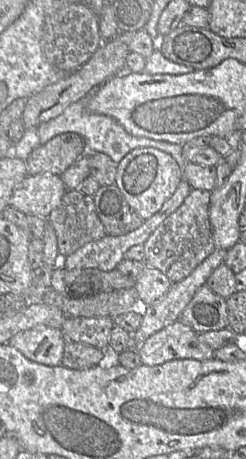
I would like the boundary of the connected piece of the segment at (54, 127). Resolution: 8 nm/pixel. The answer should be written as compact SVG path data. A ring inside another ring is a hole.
M86 97L71 103L58 116L41 123L36 127L40 144L44 144L51 138L65 132L73 132L80 135L86 145L87 152L99 152L108 155L116 164L124 156L138 147L153 147L170 154L183 167L185 162L182 155L182 145L162 140L154 140L148 137L137 137L128 133L124 127L110 116L96 114L86 107Z

